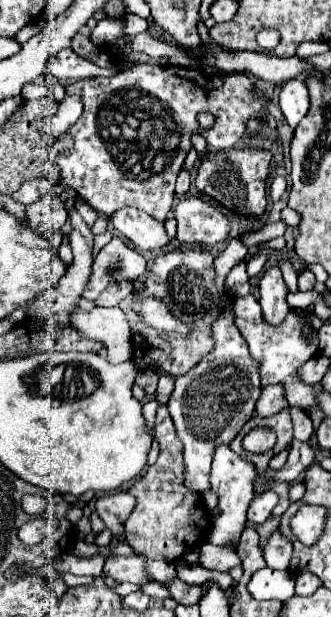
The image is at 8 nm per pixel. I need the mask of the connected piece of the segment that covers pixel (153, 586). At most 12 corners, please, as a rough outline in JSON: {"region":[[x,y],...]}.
{"region":[[156,581],[142,585],[140,590],[155,599],[170,597],[168,590]]}

